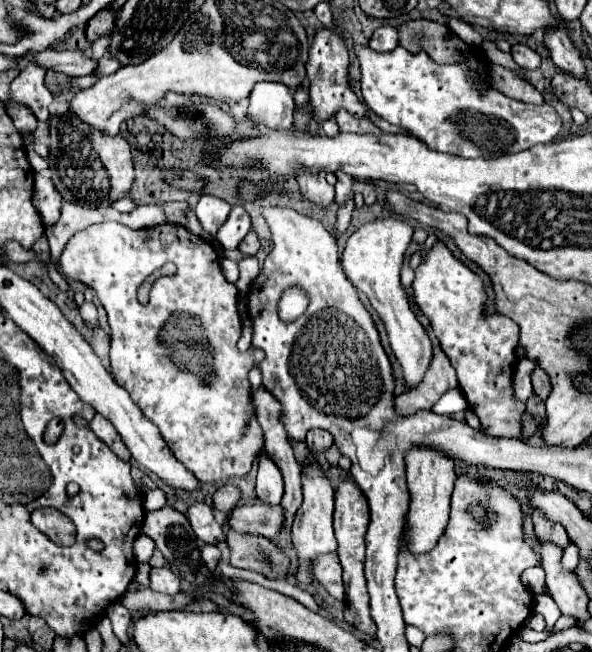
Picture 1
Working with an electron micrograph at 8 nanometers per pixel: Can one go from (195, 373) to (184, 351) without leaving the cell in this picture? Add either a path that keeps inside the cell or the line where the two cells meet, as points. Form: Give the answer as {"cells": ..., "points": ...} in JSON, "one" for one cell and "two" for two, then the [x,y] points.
{"cells":"one","points":[[187,363]]}

